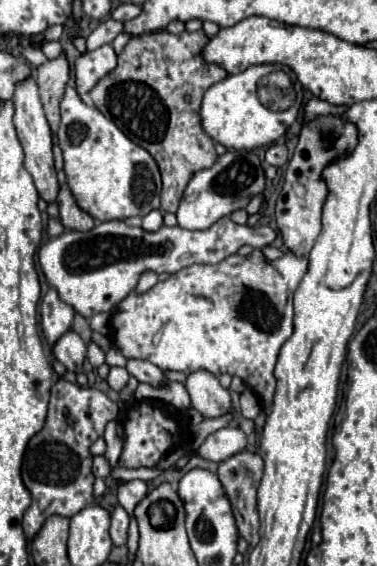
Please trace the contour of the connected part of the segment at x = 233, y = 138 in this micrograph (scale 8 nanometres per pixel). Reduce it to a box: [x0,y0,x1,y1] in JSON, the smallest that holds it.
[199,64,303,150]

